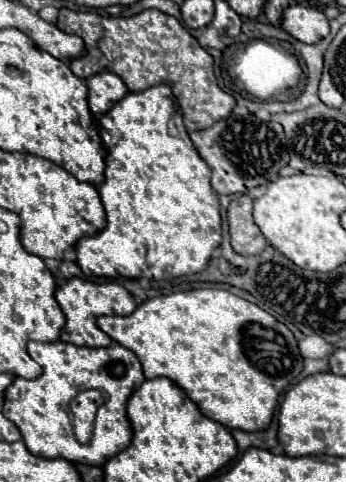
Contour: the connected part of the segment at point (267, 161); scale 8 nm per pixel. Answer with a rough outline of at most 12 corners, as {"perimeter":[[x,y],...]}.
{"perimeter":[[233,113],[189,133],[219,195],[289,163],[283,127]]}

